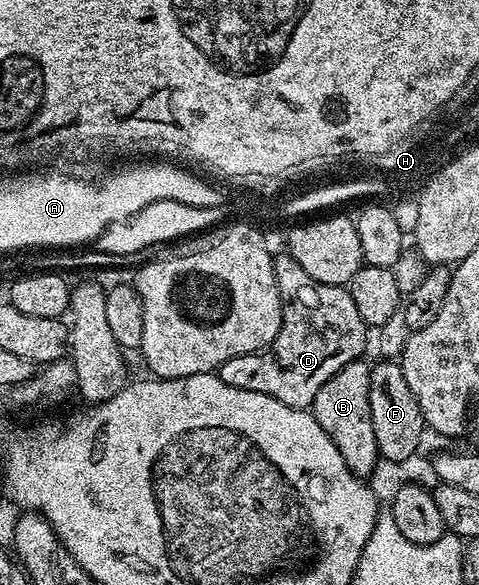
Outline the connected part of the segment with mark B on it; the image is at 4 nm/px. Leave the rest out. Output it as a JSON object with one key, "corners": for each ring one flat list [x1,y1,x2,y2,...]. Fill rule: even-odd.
{"corners":[[358,360,339,368,323,388,315,395,311,413,316,422,331,436,335,448,339,448,339,456,351,468,351,472,358,478,365,480,373,473,379,455,375,444,375,427,371,425,371,376,369,375,370,363]]}

